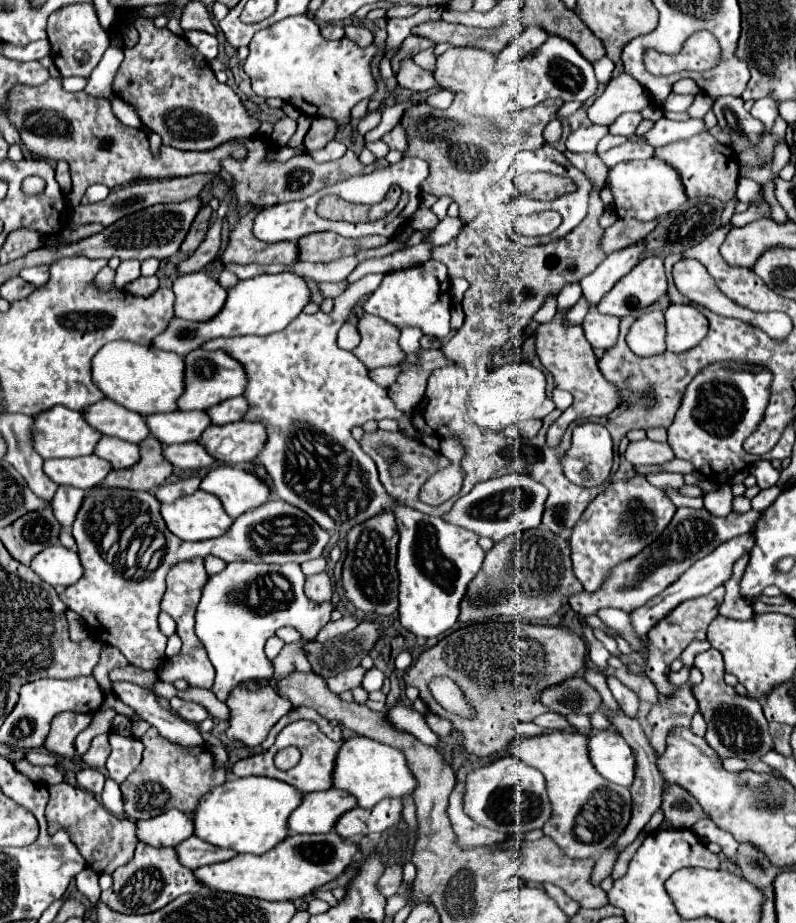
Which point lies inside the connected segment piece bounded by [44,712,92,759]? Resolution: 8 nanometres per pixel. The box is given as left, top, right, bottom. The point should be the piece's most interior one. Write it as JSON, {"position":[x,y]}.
{"position":[65,728]}

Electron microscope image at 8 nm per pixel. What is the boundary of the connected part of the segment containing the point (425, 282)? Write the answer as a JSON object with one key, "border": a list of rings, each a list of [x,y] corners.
{"border":[[[428,260],[420,266],[396,270],[384,274],[380,286],[362,302],[362,312],[380,316],[382,320],[394,324],[396,328],[420,328],[422,334],[444,338],[450,332],[450,284],[446,266],[434,260]]]}

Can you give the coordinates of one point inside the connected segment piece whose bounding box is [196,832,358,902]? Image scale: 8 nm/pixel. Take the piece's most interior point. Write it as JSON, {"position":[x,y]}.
{"position":[300,864]}

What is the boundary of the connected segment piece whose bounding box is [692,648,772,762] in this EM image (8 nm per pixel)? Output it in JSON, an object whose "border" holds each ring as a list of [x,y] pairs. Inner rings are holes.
{"border":[[[716,648],[696,654],[694,666],[702,672],[704,680],[698,686],[692,686],[700,712],[708,722],[708,730],[704,734],[706,742],[716,750],[716,754],[724,758],[742,758],[746,762],[762,758],[772,748],[772,738],[768,734],[768,722],[762,714],[762,706],[756,700],[748,700],[746,696],[738,696],[732,686],[724,682],[724,662],[722,654]]]}

